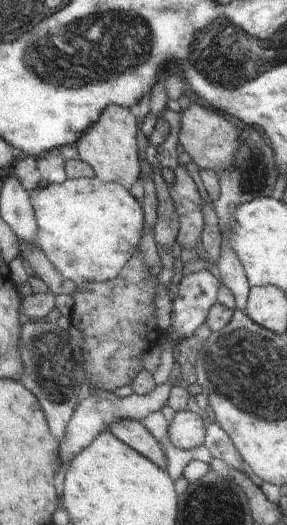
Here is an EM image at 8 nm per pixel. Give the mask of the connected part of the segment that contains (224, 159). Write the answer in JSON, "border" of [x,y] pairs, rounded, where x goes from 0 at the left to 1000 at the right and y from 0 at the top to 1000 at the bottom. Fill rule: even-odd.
{"border":[[[666,194],[627,213],[634,234],[624,270],[700,322],[742,322],[749,330],[812,318],[833,284],[833,244],[798,225],[753,210],[718,206],[697,194]]]}

